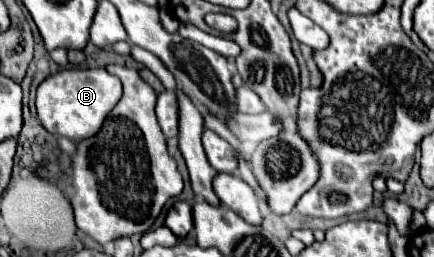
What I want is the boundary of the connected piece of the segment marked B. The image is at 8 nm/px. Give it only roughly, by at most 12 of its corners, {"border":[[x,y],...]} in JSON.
{"border":[[64,68],[36,92],[48,132],[100,130],[122,84],[104,68]]}

